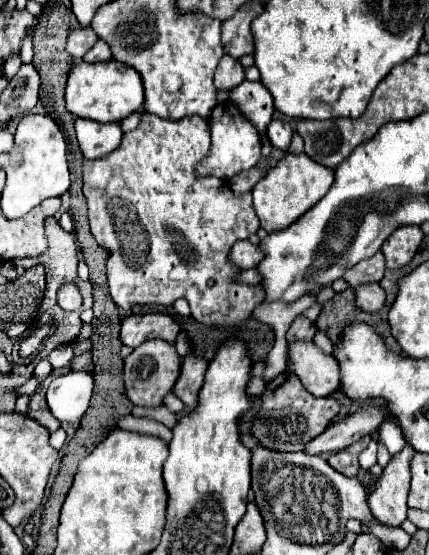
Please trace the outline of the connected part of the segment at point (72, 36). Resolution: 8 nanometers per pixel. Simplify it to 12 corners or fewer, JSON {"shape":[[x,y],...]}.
{"shape":[[91,28],[73,30],[67,52],[83,58],[99,38]]}

